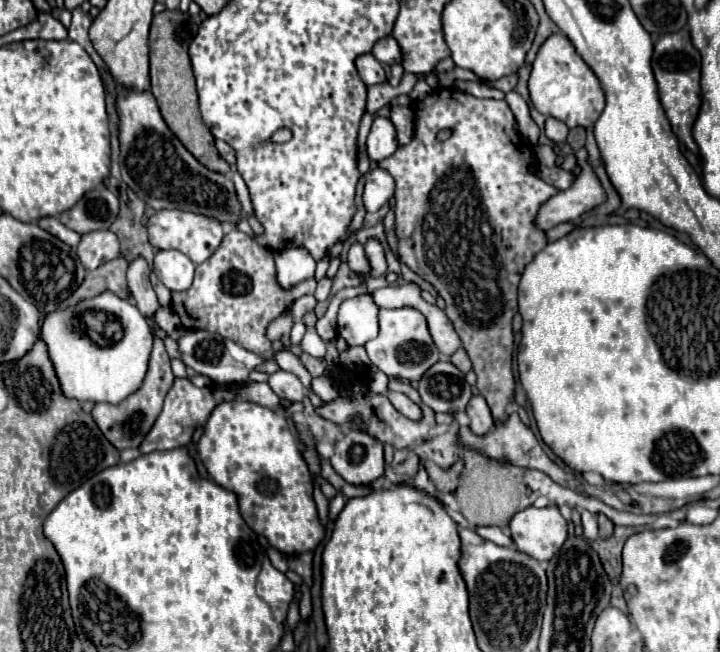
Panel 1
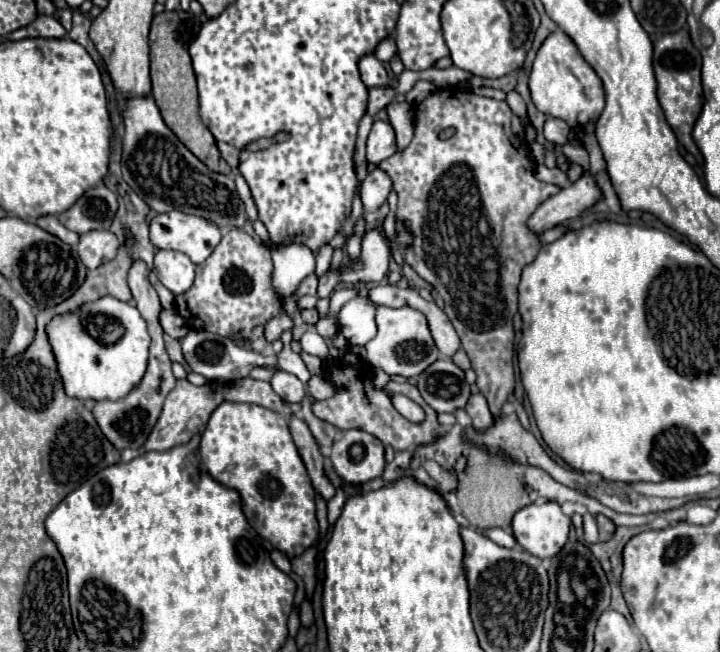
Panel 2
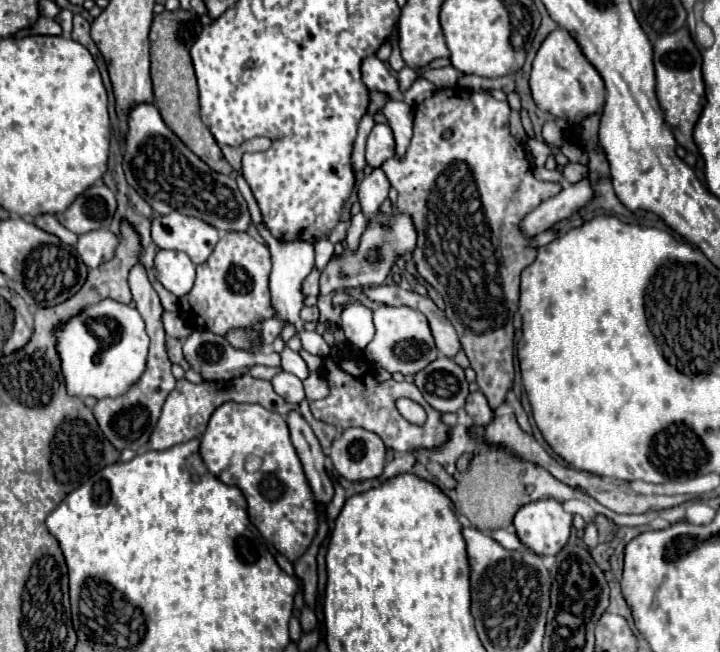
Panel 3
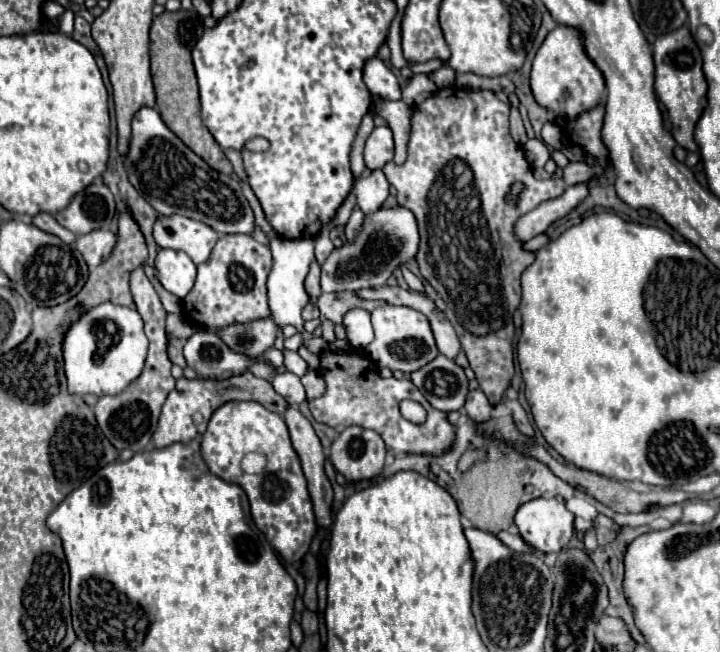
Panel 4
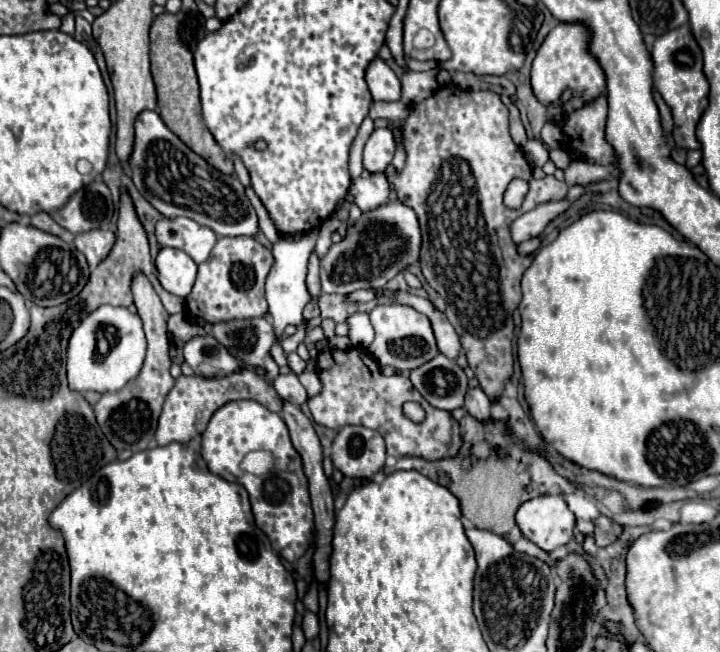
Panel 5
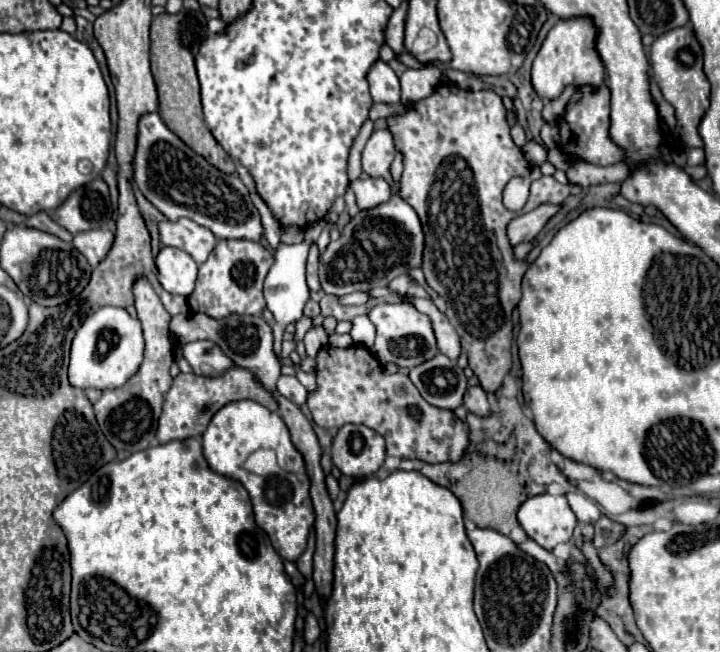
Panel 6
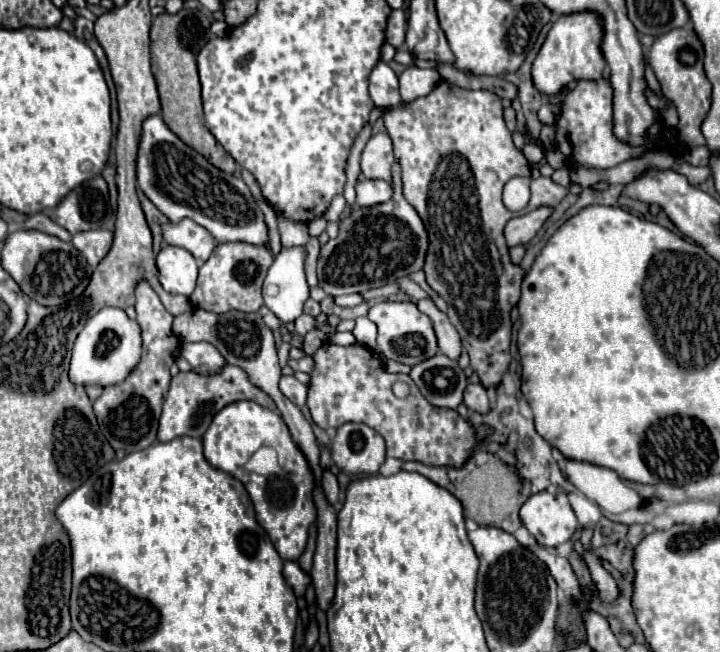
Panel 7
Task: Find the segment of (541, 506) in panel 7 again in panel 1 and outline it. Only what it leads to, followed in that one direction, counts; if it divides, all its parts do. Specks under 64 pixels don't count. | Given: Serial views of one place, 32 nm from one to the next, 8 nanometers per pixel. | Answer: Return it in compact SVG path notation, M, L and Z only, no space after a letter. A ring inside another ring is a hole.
M528 506L518 514L514 514L514 518L510 520L510 532L520 552L526 552L536 560L550 560L568 538L568 520L560 514L558 506L546 506L546 508Z

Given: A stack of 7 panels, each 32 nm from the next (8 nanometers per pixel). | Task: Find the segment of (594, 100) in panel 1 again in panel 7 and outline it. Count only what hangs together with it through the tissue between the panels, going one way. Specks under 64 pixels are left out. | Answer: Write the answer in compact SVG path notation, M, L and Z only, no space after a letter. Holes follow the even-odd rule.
M584 10L584 12L560 16L552 24L546 36L546 42L542 44L532 66L532 78L536 88L542 94L552 94L552 92L558 92L562 86L566 86L568 82L572 82L572 78L574 80L600 78L606 66L606 60L602 54L602 36L604 36L604 26L596 12Z

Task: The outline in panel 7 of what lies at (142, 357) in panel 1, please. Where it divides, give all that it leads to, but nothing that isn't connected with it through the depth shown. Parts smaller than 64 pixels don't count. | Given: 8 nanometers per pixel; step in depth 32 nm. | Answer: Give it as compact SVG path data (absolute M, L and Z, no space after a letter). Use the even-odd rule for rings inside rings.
M102 308L96 316L92 316L82 332L76 338L74 350L72 350L72 364L70 364L70 380L74 384L118 384L132 372L132 368L138 364L142 352L142 340L140 340L140 328L134 320L126 316L120 308Z

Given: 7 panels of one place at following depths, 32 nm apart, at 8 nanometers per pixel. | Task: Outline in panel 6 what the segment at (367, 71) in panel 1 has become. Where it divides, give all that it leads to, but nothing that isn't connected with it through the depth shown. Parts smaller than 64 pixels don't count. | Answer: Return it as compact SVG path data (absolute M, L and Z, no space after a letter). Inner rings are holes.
M376 60L376 64L368 72L368 84L370 84L370 96L376 104L398 104L400 102L398 76L386 62Z

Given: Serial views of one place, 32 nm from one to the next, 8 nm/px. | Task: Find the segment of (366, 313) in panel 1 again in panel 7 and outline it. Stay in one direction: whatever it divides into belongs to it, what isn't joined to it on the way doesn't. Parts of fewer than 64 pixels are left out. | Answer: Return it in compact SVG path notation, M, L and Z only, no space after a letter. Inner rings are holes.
M368 316L356 318L356 326L354 326L352 334L356 336L358 344L362 344L362 346L366 346L366 348L376 348L378 330L376 330L376 324L374 324L372 320L368 320Z

